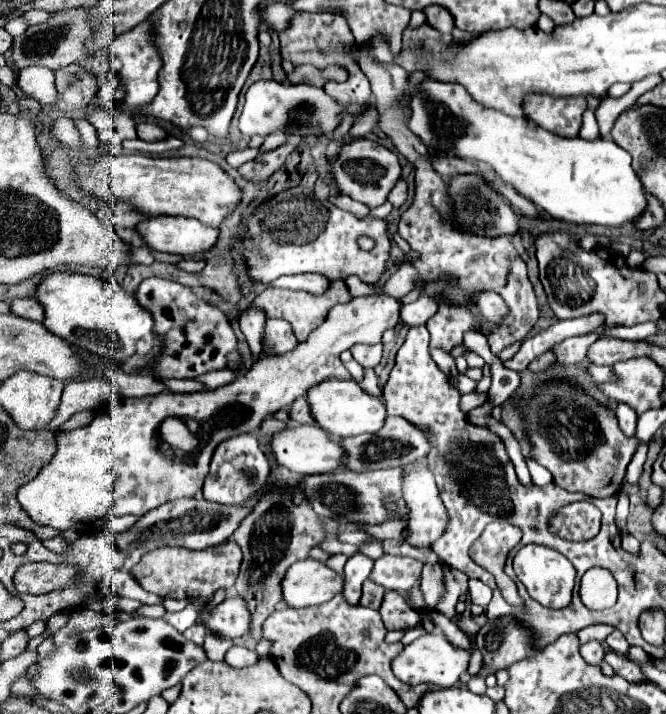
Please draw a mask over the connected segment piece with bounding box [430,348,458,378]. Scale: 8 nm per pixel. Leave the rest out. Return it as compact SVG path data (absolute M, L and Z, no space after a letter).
M432 348L432 350L430 350L430 354L432 354L434 362L438 364L438 368L440 368L442 372L446 372L450 378L458 376L458 370L456 370L454 358L452 358L448 352L444 352L444 350L440 350L440 348Z

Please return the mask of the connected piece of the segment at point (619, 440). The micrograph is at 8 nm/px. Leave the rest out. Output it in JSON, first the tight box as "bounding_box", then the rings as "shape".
{"bounding_box":[512,380,638,498],"shape":[[[550,380],[550,382],[536,384],[530,388],[528,394],[518,392],[512,400],[516,410],[520,412],[520,420],[524,422],[524,428],[526,428],[524,438],[530,444],[532,458],[550,470],[550,474],[554,476],[554,482],[560,488],[568,492],[586,492],[596,498],[618,494],[622,478],[626,474],[626,466],[638,446],[638,440],[626,436],[620,430],[618,420],[608,406],[602,406],[588,392],[572,386],[572,382],[566,382],[566,380]]]}

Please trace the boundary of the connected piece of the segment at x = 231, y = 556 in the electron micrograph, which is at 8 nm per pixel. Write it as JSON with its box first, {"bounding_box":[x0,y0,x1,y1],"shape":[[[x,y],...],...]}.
{"bounding_box":[130,540,242,598],"shape":[[[228,540],[224,544],[206,550],[184,550],[184,548],[156,548],[142,556],[142,560],[130,570],[138,584],[160,598],[200,598],[212,596],[218,588],[230,588],[238,576],[242,562],[242,552],[236,542]]]}

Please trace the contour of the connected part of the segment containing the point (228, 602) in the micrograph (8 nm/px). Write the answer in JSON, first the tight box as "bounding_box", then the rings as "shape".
{"bounding_box":[198,596,250,640],"shape":[[[228,596],[214,608],[208,608],[208,602],[202,604],[198,618],[208,632],[222,636],[222,640],[244,636],[250,626],[250,612],[246,612],[246,602],[240,596]]]}

